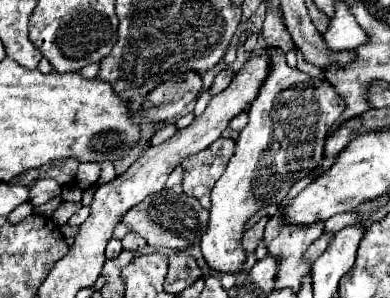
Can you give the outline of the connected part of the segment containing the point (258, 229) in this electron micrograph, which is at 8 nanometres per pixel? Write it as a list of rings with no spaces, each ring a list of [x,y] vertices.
[[[270,216],[262,217],[254,226],[244,233],[242,244],[248,254],[254,254],[254,250],[256,250],[256,246],[260,244],[262,234],[264,234],[264,228],[266,228],[266,224],[270,218]]]

